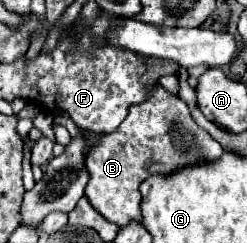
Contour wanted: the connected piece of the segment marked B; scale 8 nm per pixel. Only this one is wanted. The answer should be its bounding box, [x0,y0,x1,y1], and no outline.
[83,84,223,226]

